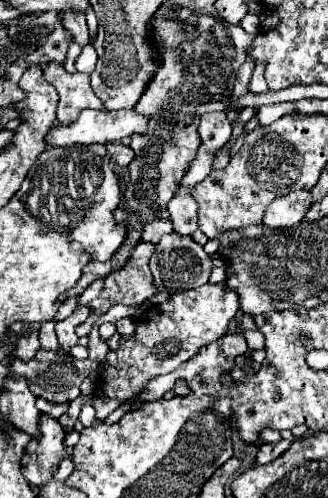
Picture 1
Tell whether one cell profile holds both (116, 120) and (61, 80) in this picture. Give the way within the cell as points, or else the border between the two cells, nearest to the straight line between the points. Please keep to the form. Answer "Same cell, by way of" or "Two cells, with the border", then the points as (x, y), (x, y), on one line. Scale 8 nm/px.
Two cells, with the border (56, 122), (68, 125), (78, 119), (82, 110), (103, 109)

